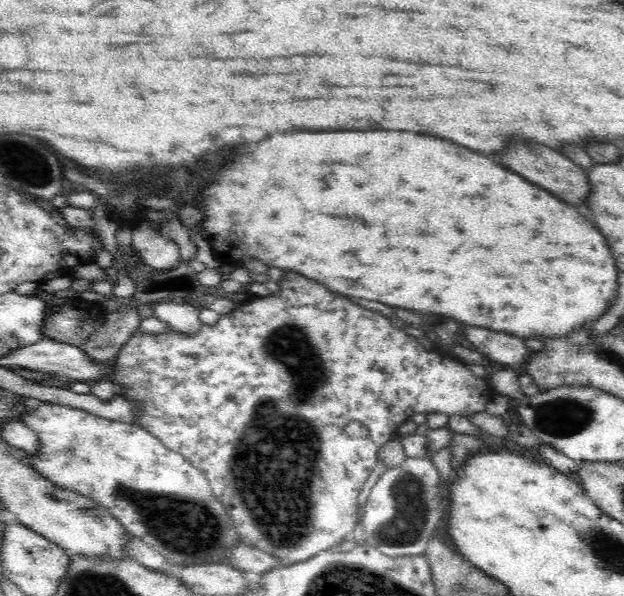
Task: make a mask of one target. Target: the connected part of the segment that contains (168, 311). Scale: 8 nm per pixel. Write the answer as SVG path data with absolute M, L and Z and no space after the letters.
M160 301L152 305L156 319L163 321L169 331L182 335L196 335L203 323L201 310L191 304L178 304L172 301Z

